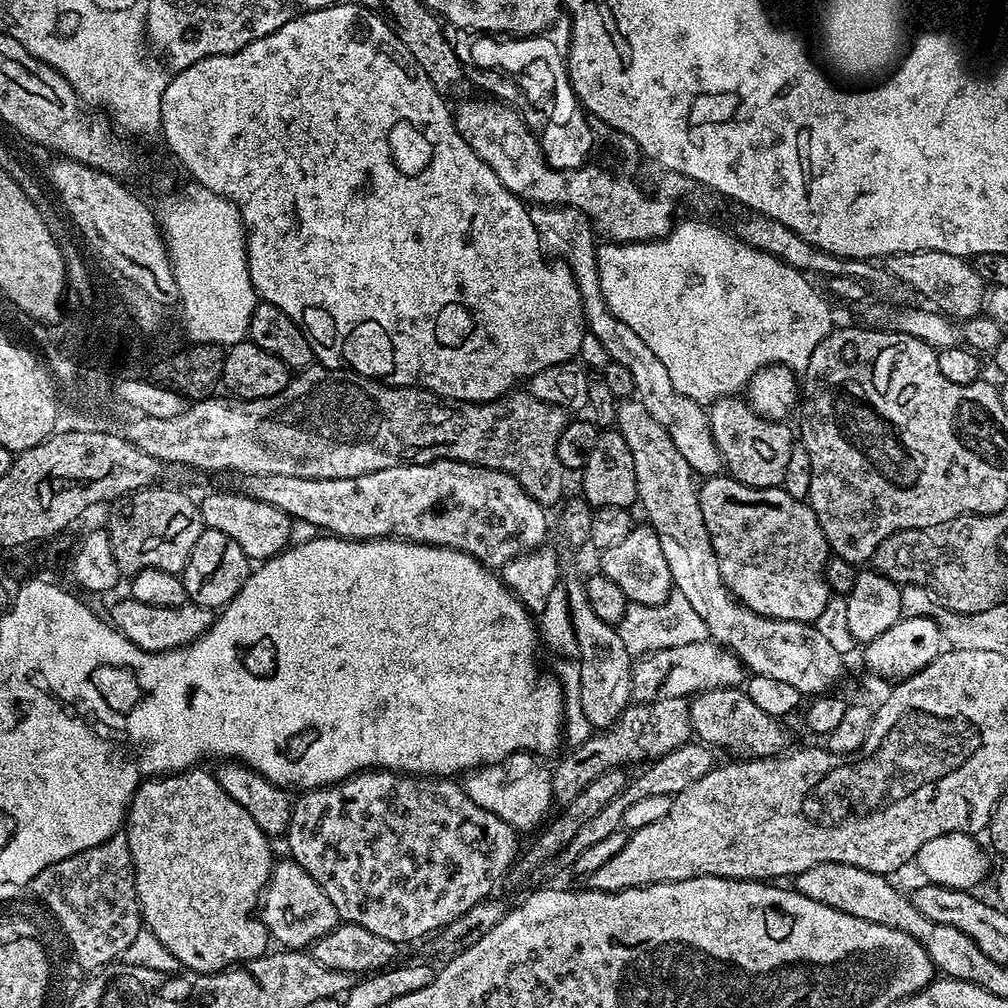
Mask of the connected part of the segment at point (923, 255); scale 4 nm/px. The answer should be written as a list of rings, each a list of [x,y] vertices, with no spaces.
[[[942,250],[899,252],[883,257],[882,267],[912,287],[921,301],[927,302],[935,311],[953,322],[972,320],[985,311],[986,285],[982,278],[978,278],[978,274],[965,257],[942,254]]]

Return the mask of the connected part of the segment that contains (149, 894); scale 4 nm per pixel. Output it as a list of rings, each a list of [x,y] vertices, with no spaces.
[[[193,766],[183,772],[173,772],[165,774],[159,778],[149,778],[136,789],[132,796],[132,802],[128,806],[126,813],[126,831],[130,842],[130,854],[132,855],[132,865],[136,875],[136,900],[140,903],[140,914],[142,924],[145,929],[152,931],[152,936],[180,963],[181,969],[189,972],[222,972],[226,968],[231,968],[237,964],[242,964],[246,960],[253,960],[265,955],[270,948],[270,937],[268,928],[260,919],[258,905],[262,900],[262,893],[265,885],[268,884],[268,875],[272,872],[274,855],[269,837],[265,836],[262,830],[258,830],[258,822],[222,790],[222,786],[216,781],[215,775],[211,771],[203,772],[203,767]]]

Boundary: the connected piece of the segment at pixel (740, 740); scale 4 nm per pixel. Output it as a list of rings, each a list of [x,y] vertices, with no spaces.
[[[743,687],[716,688],[697,692],[691,697],[688,713],[692,719],[692,731],[697,741],[703,742],[713,749],[725,748],[733,752],[736,758],[763,758],[781,755],[789,747],[788,736],[779,719],[770,714],[762,714],[762,709],[750,702],[747,691]]]

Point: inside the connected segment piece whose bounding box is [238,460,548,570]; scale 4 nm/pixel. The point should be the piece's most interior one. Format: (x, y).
(482, 512)

